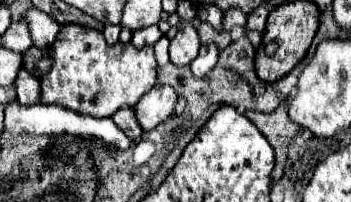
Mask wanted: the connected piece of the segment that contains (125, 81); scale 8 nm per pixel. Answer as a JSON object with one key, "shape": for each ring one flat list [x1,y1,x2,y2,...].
{"shape":[[63,25,51,49,51,69,39,77,39,105,61,105,87,117,113,117,123,107,135,107,157,81,153,47,135,49,131,43,107,45,103,33,83,25]]}

